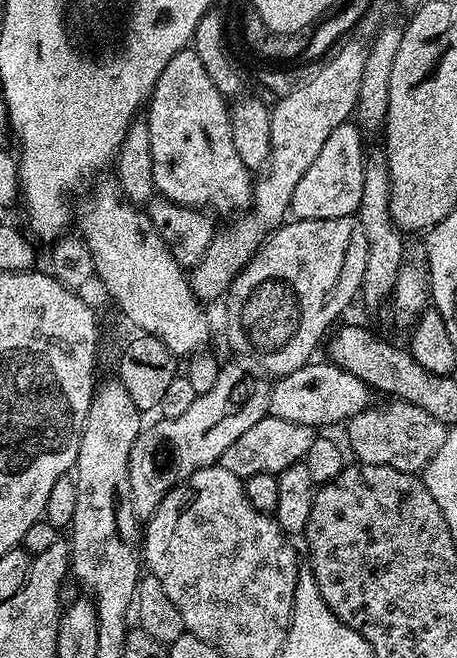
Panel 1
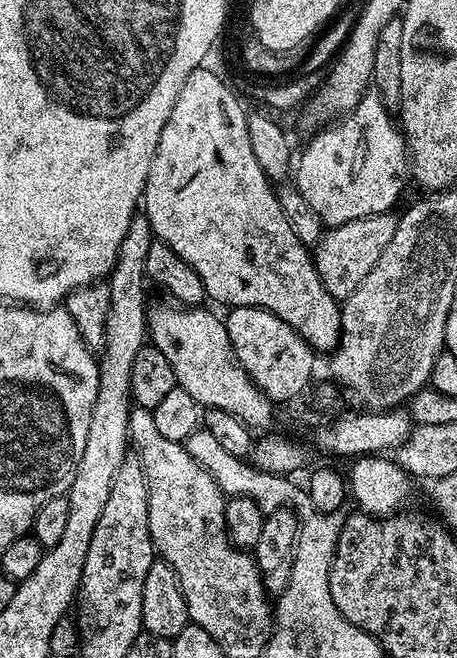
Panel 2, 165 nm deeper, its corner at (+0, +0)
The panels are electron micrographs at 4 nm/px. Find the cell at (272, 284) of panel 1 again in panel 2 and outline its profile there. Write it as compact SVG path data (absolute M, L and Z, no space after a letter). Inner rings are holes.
M383 212L377 216L358 218L354 222L329 227L320 237L320 243L314 248L316 269L324 280L326 290L336 301L343 302L347 296L354 294L366 274L374 270L374 262L378 262L386 242L394 238L396 221L395 215Z

